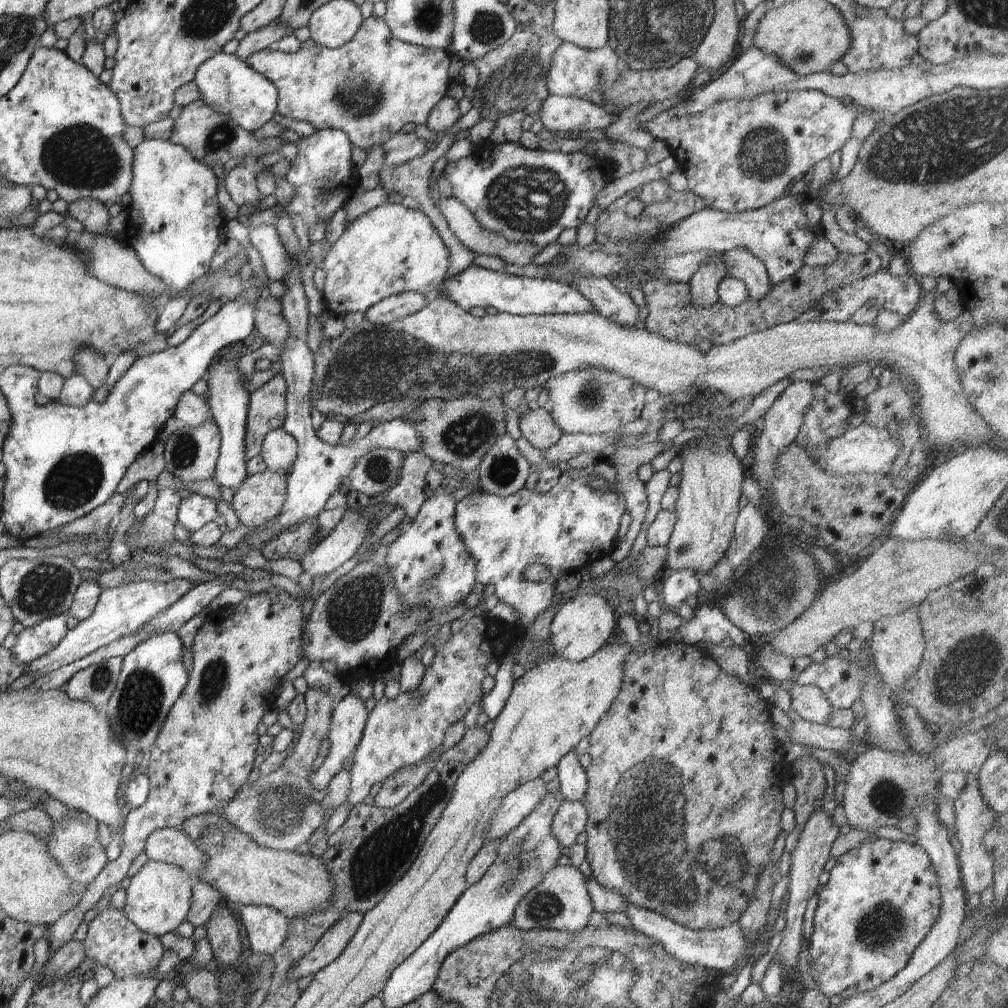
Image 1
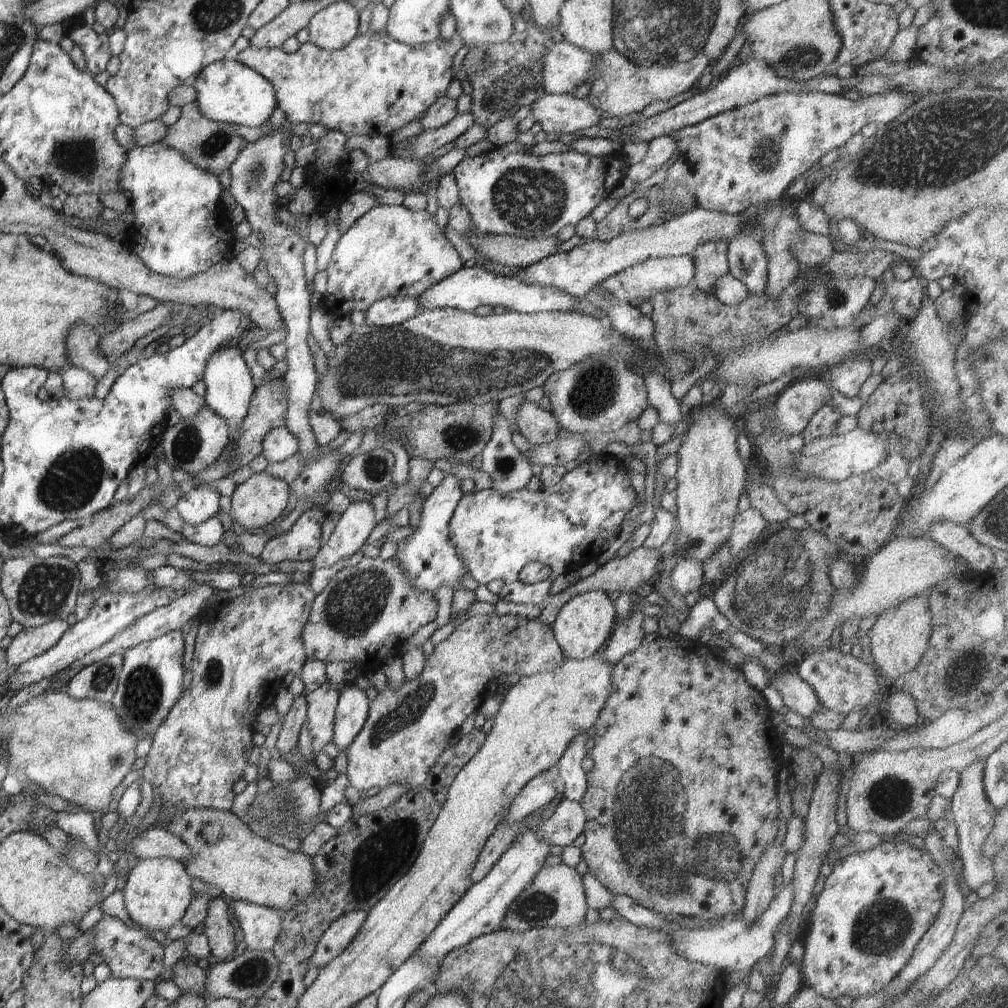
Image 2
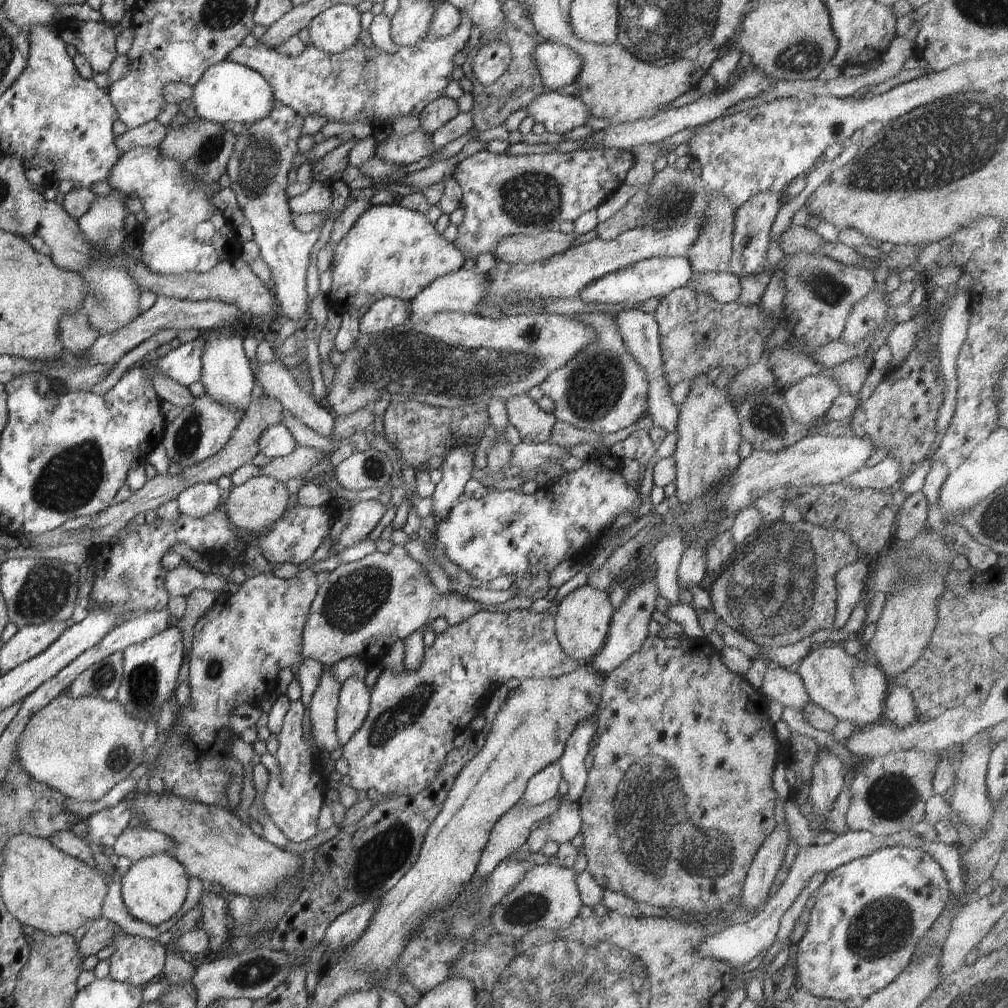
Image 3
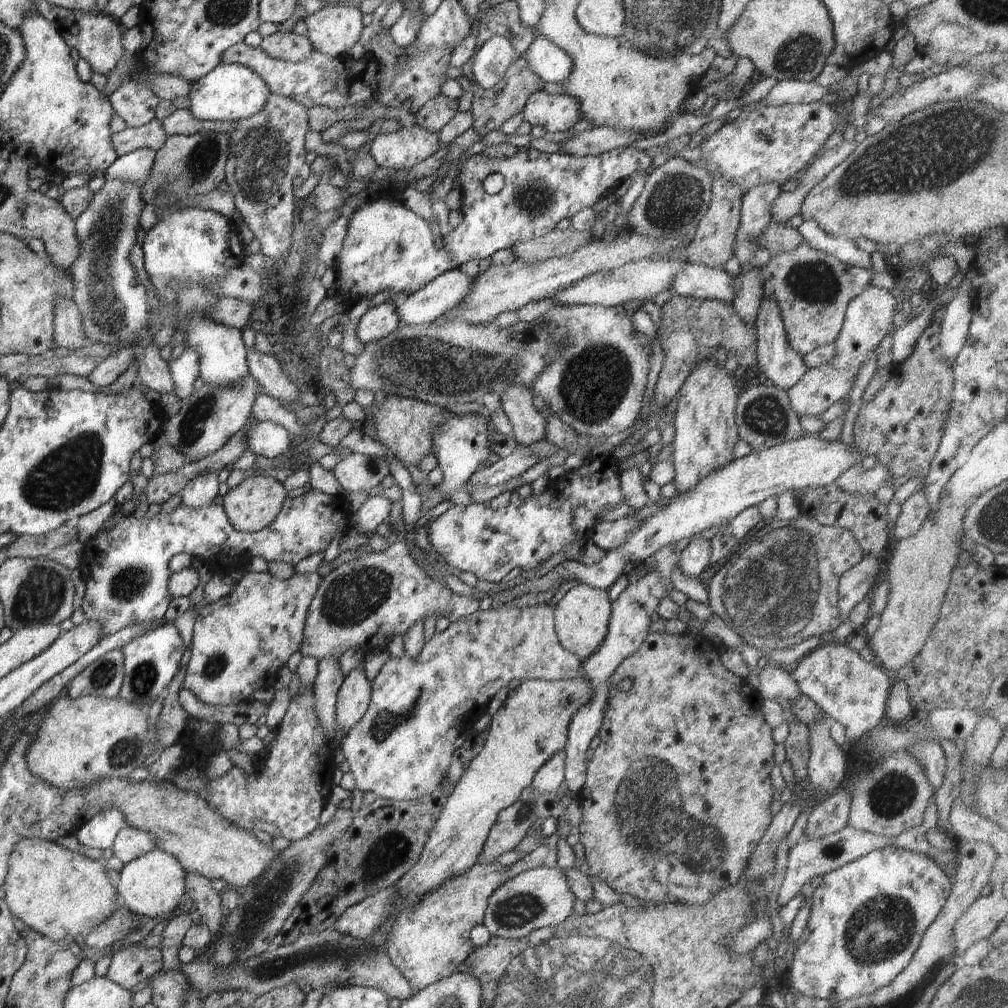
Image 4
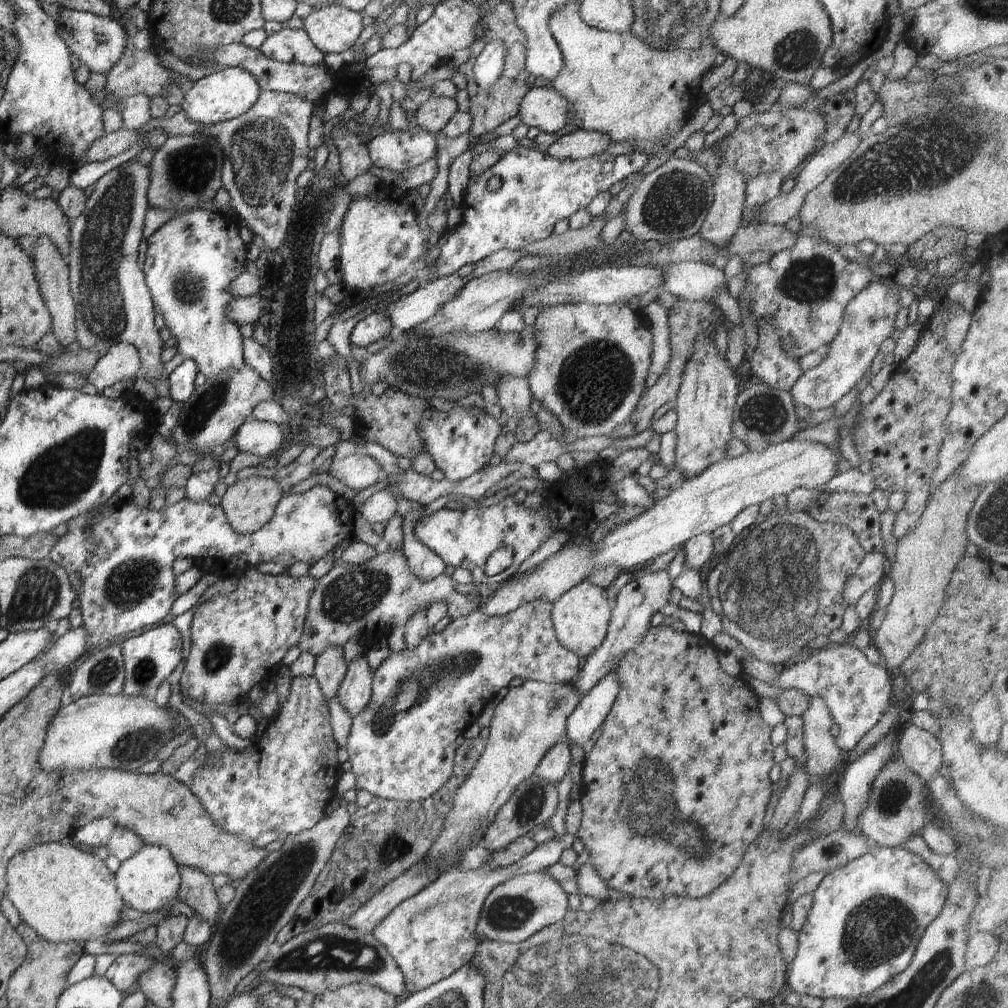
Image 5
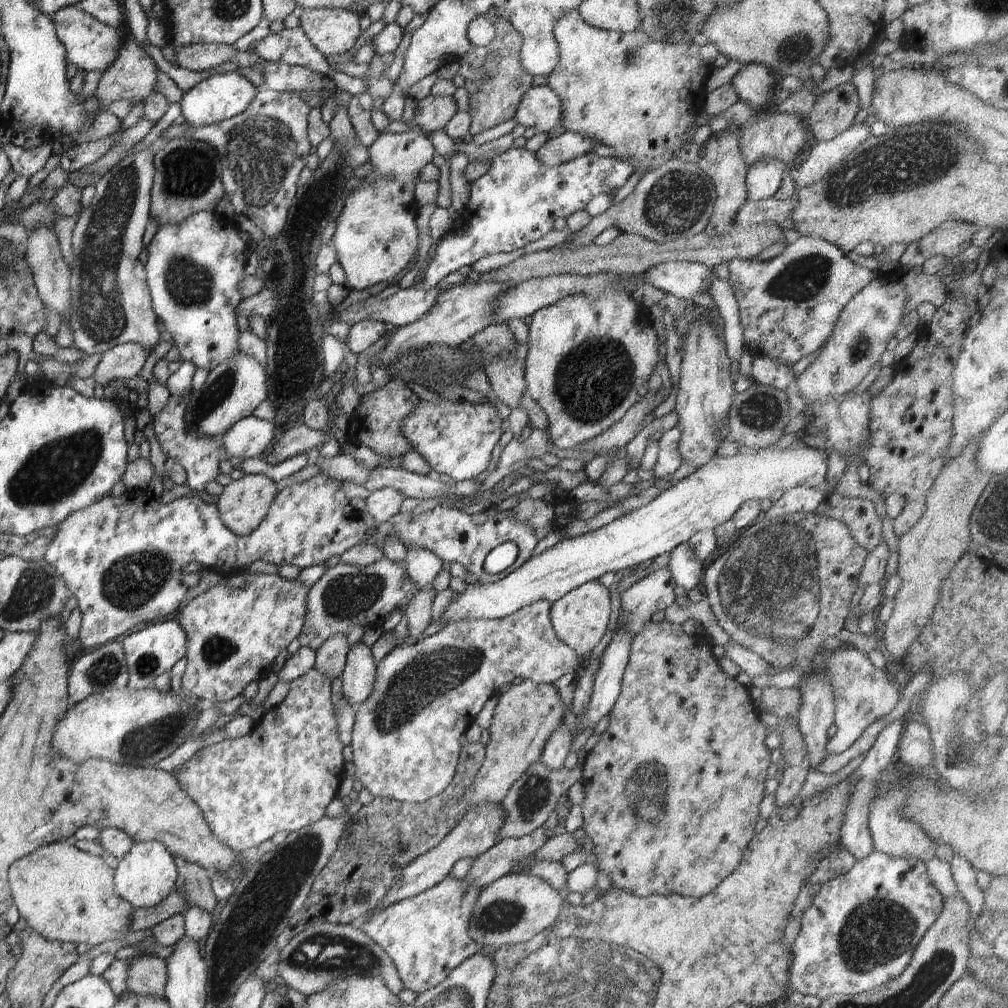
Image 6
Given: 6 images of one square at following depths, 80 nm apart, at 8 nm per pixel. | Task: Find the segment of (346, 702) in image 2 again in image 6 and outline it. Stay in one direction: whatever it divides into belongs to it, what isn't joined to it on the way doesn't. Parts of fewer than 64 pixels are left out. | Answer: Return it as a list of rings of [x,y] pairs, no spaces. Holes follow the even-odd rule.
[[[363,641],[349,646],[347,662],[343,670],[343,696],[351,705],[364,702],[373,689],[376,662],[371,648]]]

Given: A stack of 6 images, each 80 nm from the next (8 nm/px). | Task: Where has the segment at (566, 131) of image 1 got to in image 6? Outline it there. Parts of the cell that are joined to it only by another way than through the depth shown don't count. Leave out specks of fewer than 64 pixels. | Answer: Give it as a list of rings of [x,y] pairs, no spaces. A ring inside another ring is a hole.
[[[548,85],[531,86],[521,98],[515,114],[516,120],[526,128],[536,128],[537,132],[550,132],[563,123],[561,100]]]

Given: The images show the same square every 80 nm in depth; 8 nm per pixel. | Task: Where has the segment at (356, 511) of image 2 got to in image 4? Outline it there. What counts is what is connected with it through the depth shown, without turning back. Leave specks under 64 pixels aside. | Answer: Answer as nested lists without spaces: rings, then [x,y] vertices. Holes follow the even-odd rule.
[[[385,496],[368,497],[353,516],[350,531],[353,532],[353,528],[358,528],[359,532],[373,534],[380,523],[389,519],[391,508],[392,502]]]

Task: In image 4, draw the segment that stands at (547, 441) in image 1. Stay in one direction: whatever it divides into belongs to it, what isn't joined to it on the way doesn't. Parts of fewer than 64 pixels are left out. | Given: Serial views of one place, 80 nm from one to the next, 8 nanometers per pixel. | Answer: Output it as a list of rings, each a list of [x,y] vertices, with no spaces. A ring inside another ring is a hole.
[[[524,385],[508,387],[501,394],[501,405],[512,426],[513,435],[520,446],[526,447],[545,438],[546,419],[534,407],[531,388]]]

